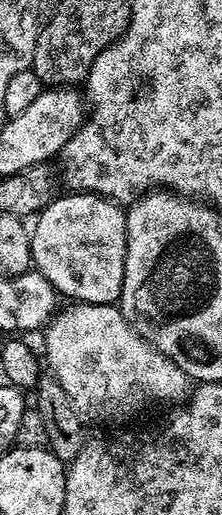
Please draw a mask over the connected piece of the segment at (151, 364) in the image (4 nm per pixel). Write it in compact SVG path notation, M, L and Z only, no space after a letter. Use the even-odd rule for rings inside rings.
M74 303L71 306L63 313L62 310L55 312L45 326L46 357L50 360L49 372L58 380L60 387L64 387L68 399L72 399L87 422L118 421L121 417L130 417L140 412L149 401L181 402L187 396L192 385L191 378L175 361L155 349L133 325L129 325L121 308L85 303Z

